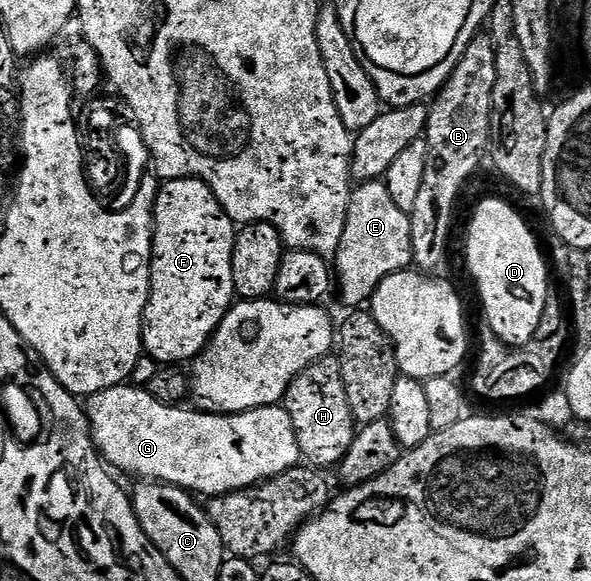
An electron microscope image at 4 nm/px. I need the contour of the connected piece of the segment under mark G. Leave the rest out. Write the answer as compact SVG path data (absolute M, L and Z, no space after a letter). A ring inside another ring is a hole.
M130 385L113 386L104 392L96 392L84 402L94 446L103 463L109 464L115 471L135 474L138 480L167 482L170 486L180 486L198 496L213 496L243 490L245 486L257 486L259 482L275 478L277 474L299 465L296 432L288 412L281 405L256 408L243 414L208 414L197 408L181 410L181 405L163 402L161 397L155 395L153 398L146 391L149 389Z

